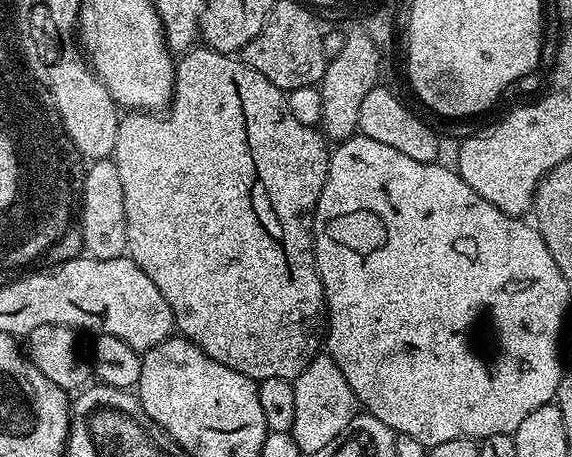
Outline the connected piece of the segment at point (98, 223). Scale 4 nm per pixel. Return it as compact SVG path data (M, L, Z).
M96 160L84 171L84 188L78 199L78 228L84 237L85 251L98 260L125 257L128 249L126 236L126 200L122 196L122 176L118 176L115 161Z

